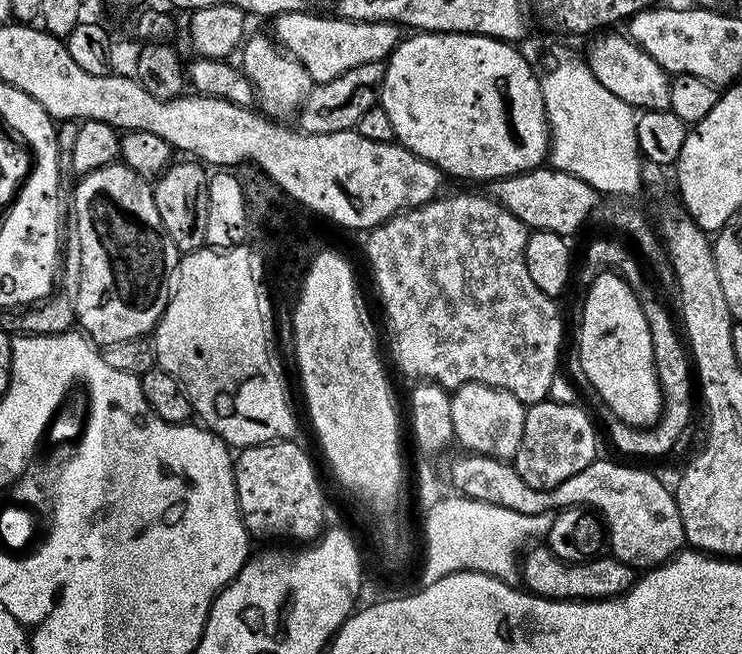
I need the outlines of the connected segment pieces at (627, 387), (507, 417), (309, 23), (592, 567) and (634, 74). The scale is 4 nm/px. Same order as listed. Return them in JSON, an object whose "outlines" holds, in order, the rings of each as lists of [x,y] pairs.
{"outlines":[[[[602,270],[591,277],[589,284],[592,285],[580,316],[580,368],[619,423],[647,429],[659,421],[664,396],[660,393],[652,339],[640,299],[617,272]]],[[[463,384],[451,393],[450,418],[454,418],[454,440],[461,444],[463,451],[478,456],[495,456],[497,460],[511,461],[522,442],[523,422],[526,405],[514,394],[501,388],[491,388],[485,384]]],[[[311,10],[283,12],[271,21],[274,39],[287,55],[306,66],[316,84],[330,82],[344,71],[375,60],[387,61],[402,39],[401,29],[382,22],[354,22],[335,15],[315,16]]],[[[538,546],[529,547],[522,556],[522,584],[533,596],[541,596],[547,600],[608,600],[612,596],[621,596],[638,579],[637,569],[617,560],[611,554],[601,554],[594,560],[584,560],[580,564],[565,564],[562,558],[555,556],[546,546],[534,547]]],[[[608,30],[597,35],[596,40],[588,48],[586,63],[588,68],[614,94],[614,98],[622,98],[634,110],[646,112],[667,112],[670,109],[670,90],[672,82],[670,73],[658,66],[650,54],[641,48],[631,36],[620,30]]]]}

